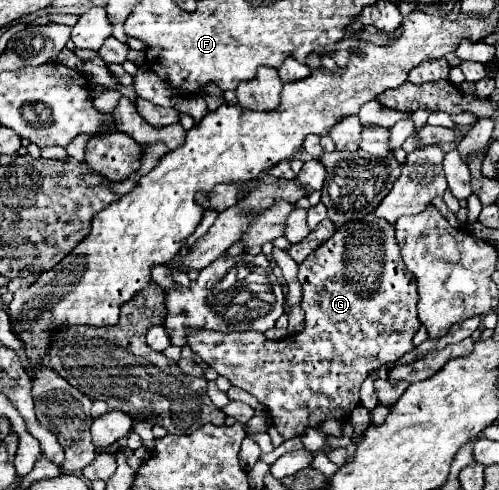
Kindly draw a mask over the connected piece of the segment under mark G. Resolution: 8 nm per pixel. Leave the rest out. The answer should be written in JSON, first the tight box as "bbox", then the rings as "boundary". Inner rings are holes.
{"bbox":[187,218,421,438],"boundary":[[[365,218],[337,228],[337,232],[313,250],[299,264],[299,282],[303,286],[301,308],[305,312],[305,328],[299,334],[287,336],[281,342],[261,340],[257,332],[213,332],[205,328],[191,330],[187,344],[199,358],[217,374],[225,376],[233,386],[253,394],[273,418],[273,426],[281,438],[301,436],[305,428],[319,426],[329,418],[349,418],[349,412],[359,406],[359,388],[363,380],[379,366],[399,360],[415,348],[413,336],[421,328],[417,320],[417,282],[409,276],[399,258],[395,228],[381,218]]]}

